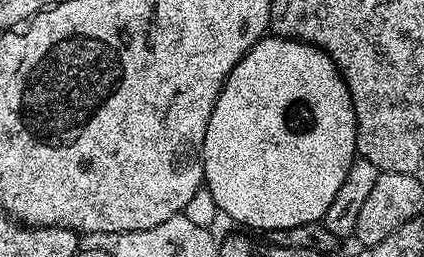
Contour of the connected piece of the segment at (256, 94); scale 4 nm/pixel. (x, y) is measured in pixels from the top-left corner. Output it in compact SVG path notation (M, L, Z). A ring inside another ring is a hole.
M274 34L264 35L257 41L247 53L233 66L233 70L223 83L221 94L213 106L213 114L209 114L209 126L205 130L205 142L203 143L203 183L213 200L218 211L229 219L244 224L244 229L260 228L263 234L275 230L305 226L307 223L320 223L325 210L333 203L337 190L341 190L341 182L345 182L345 174L349 174L349 166L357 159L355 151L355 111L347 84L339 68L321 49L300 40L287 40L284 36Z

